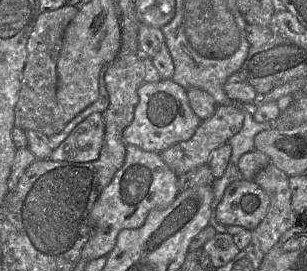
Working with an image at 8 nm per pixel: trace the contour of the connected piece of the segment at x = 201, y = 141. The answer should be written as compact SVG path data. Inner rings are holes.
M236 103L217 106L214 114L201 122L189 140L176 143L163 150L160 153L161 159L178 177L199 166L208 164L212 153L222 145L228 143L229 139L242 129L245 119L244 108L242 105Z

